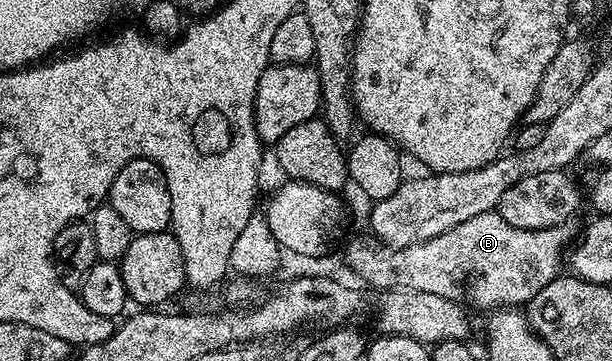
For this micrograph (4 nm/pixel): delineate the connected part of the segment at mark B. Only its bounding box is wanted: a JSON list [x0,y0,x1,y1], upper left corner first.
[346,212,570,308]

